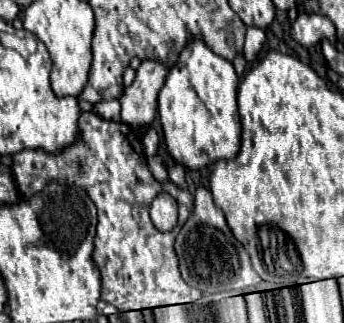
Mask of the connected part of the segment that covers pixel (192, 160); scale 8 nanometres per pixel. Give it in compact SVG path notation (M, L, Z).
M190 37L178 63L170 69L158 97L158 115L168 153L188 169L202 169L216 159L234 159L240 149L240 115L236 103L238 75L232 63L216 55L202 37Z

